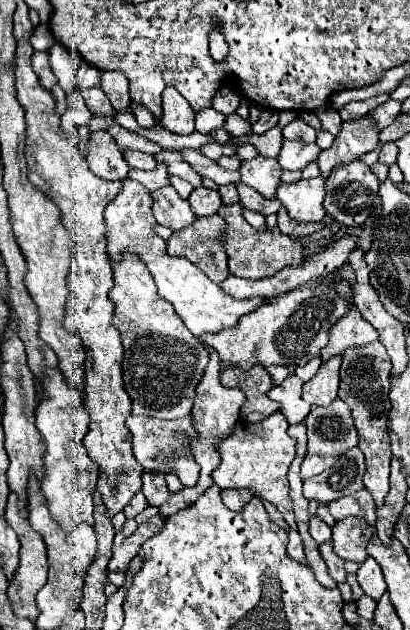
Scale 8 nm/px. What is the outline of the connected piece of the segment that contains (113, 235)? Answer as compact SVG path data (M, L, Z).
M124 180L122 192L106 206L104 212L106 220L106 240L108 240L108 254L112 260L122 260L122 252L134 252L150 270L160 296L166 298L186 324L186 328L200 336L204 332L220 332L224 328L232 328L244 314L250 314L258 306L266 304L264 298L250 298L250 300L236 300L228 296L218 284L206 278L196 264L186 258L170 258L166 256L166 244L156 232L152 230L156 220L152 216L152 198L142 184L134 184L132 180Z

